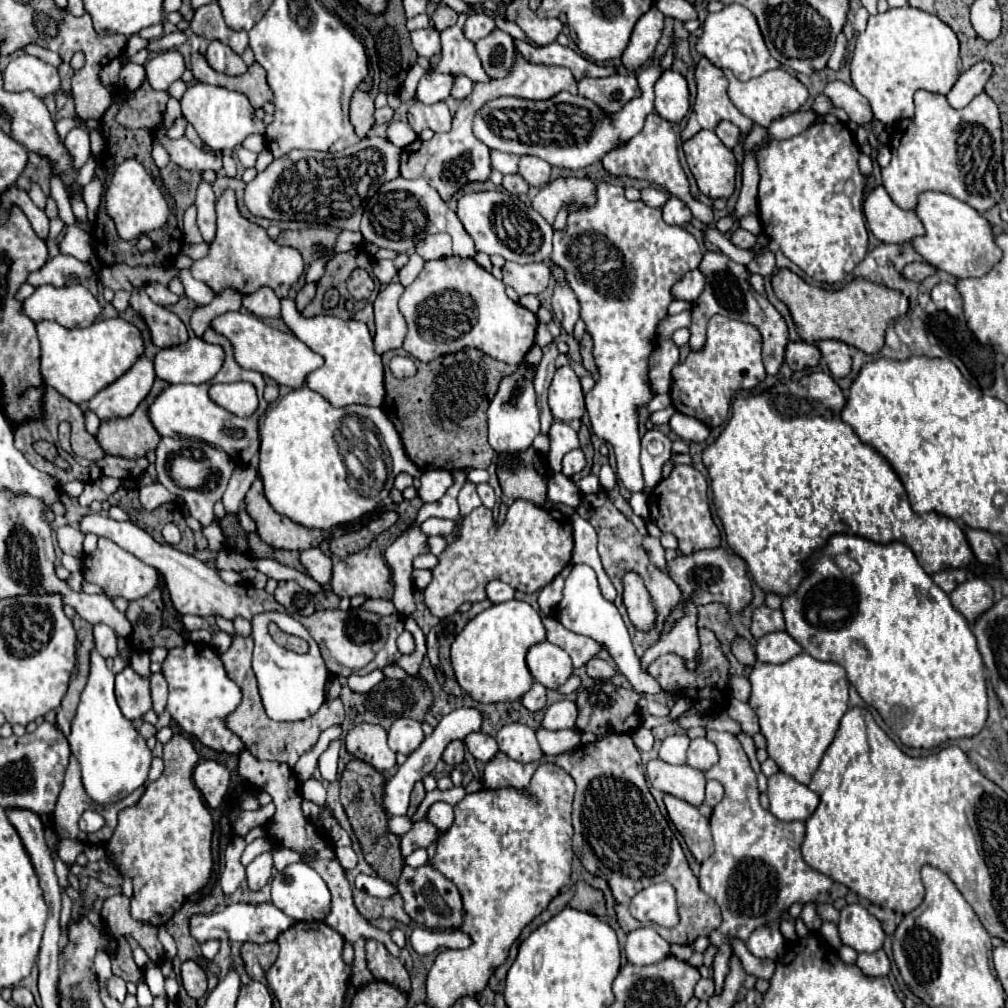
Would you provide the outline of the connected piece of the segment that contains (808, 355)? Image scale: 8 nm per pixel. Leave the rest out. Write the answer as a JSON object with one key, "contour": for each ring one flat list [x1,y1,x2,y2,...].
{"contour":[[796,341,786,347,786,363,792,371,802,371,804,367,816,367,820,361,818,347,814,343]]}

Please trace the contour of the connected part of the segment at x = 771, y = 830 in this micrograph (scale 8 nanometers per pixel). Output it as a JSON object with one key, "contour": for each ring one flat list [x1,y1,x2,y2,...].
{"contour":[[706,731,706,739,716,745,720,755,720,761,706,771,706,779,720,781,724,787,724,797,714,807,714,815,710,819,714,853,702,863,698,879,700,889,708,893,722,909,720,927,708,935,710,945,718,949,712,971,716,985,714,993,720,995,724,979,730,971,730,957,734,953,732,945,728,945,728,937,746,941,754,929,780,919,782,911,786,911,792,903,832,903,838,897,846,897,848,889,806,865,800,855,800,845,804,841,802,821,784,823,760,807,756,773,750,769,748,757,736,735]]}

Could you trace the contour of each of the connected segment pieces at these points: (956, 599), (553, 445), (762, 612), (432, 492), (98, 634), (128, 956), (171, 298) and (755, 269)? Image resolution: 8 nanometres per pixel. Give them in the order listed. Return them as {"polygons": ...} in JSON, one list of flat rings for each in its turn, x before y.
{"polygons":[[[980,577,960,583,950,593,950,601,952,601,954,609,958,609,968,619,968,623,974,623,978,615,982,615,986,609,990,609,992,597,994,597,992,587]],[[554,421,548,437,550,437,550,453,548,453,549,466,554,473,558,473,558,471,560,471,562,457,564,457,568,451,580,447,578,435,576,435,576,431,574,431,572,427,568,427,566,423]],[[760,605,754,609,752,625,750,625,750,633,754,639,778,629,784,629,784,617,780,609,770,609,766,605]],[[436,469,436,471,430,471,430,473,422,473,420,481,422,481,422,487,418,489,418,493,420,493,420,499,424,503,438,501,446,493,446,489,454,485,452,473,450,471,444,471,444,469]],[[94,625,94,645,102,657,116,657,116,635,114,629,108,625]],[[124,937,118,939,118,951,112,957,112,971,114,971,114,975,118,975,124,981,130,981,134,985,138,985,142,981,142,977,144,977,142,969,134,963,132,949,130,949,130,945,128,945,128,941]],[[148,283,144,289,146,289,148,297,158,305,172,305,178,301,178,297,174,293,170,293,170,289,162,283]],[[770,249,758,253,748,265,746,269,750,273,758,273,758,275,772,275,774,269,776,269,776,261,774,261,774,253]]]}

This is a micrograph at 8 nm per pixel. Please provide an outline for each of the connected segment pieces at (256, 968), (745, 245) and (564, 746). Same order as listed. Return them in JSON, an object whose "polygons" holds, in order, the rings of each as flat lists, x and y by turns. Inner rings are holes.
{"polygons":[[[244,943,242,947,242,957,246,963,246,971,252,979,266,983,266,963,268,967,276,961,278,955,278,945,270,943,270,945,258,945,258,943],[272,951,272,955,270,955],[268,959,268,961,266,961]],[[738,227,738,229,732,233,730,241,732,241,736,247,740,247,740,249,750,249,750,247,756,243,756,237,754,237,750,231]],[[538,729,536,735,538,735,538,743,546,755,570,753,570,749,576,749,580,745,580,731,578,729,564,729,564,731]]]}

